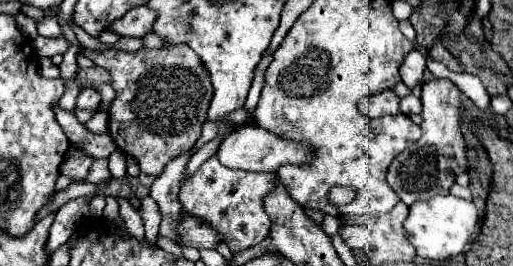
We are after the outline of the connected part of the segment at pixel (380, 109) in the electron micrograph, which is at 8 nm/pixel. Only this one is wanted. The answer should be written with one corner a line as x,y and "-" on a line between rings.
384,90
380,94
366,96
360,102
360,110
368,118
380,118
386,114
398,114
400,112
400,98
392,90

